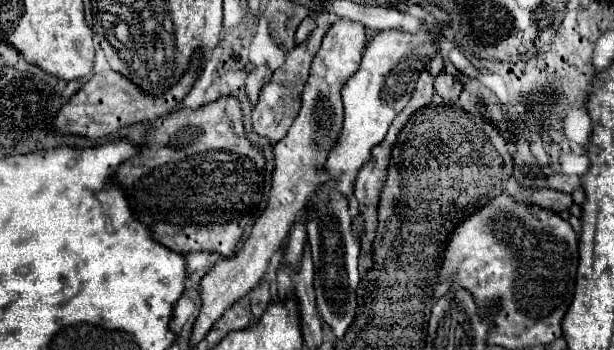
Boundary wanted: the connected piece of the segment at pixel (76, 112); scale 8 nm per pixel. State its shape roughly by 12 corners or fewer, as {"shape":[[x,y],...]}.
{"shape":[[202,56],[160,96],[114,70],[94,74],[54,128],[88,138],[166,116],[198,80]]}

